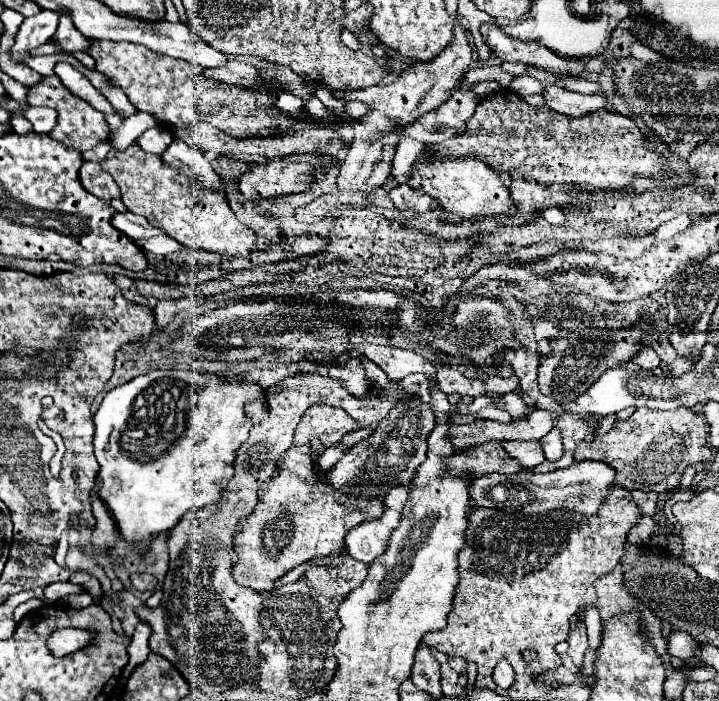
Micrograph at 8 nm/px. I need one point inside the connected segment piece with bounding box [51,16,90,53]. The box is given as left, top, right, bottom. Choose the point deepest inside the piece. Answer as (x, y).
(67, 38)

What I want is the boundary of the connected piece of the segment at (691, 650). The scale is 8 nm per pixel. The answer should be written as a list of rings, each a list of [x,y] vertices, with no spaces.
[[[671,632],[669,638],[669,654],[671,656],[679,656],[683,660],[689,660],[695,656],[699,644],[695,644],[695,640],[691,640],[691,636],[687,636],[687,632]]]

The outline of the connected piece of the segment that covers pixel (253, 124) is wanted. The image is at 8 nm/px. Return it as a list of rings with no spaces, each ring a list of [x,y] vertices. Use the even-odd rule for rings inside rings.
[[[91,40],[89,54],[95,58],[95,68],[107,74],[115,84],[123,88],[129,96],[129,102],[137,110],[153,112],[157,120],[163,124],[181,128],[197,122],[211,122],[215,128],[223,130],[223,134],[233,138],[247,136],[277,136],[283,134],[285,128],[291,126],[289,114],[281,112],[271,96],[263,96],[243,86],[229,86],[203,76],[199,66],[187,64],[185,60],[175,60],[165,54],[151,52],[139,44],[127,42],[107,42],[107,40]]]

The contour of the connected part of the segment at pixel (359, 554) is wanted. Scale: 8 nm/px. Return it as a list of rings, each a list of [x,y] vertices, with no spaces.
[[[387,508],[381,518],[363,522],[363,524],[351,528],[351,532],[347,534],[347,540],[345,540],[347,554],[355,556],[357,560],[363,560],[365,564],[371,564],[377,556],[381,556],[385,552],[389,534],[393,528],[399,526],[399,518],[401,518],[399,512]]]

